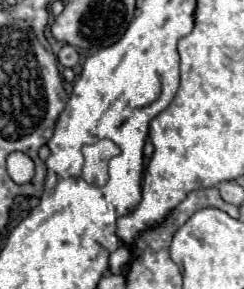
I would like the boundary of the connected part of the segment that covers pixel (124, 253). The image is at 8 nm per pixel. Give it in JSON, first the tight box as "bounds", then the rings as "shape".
{"bounds":[109,247,131,273],"shape":[[[119,247],[111,257],[109,257],[109,269],[113,271],[113,273],[119,273],[119,269],[121,269],[121,265],[125,265],[125,263],[129,263],[129,259],[131,259],[131,253],[125,249],[125,247]]]}

